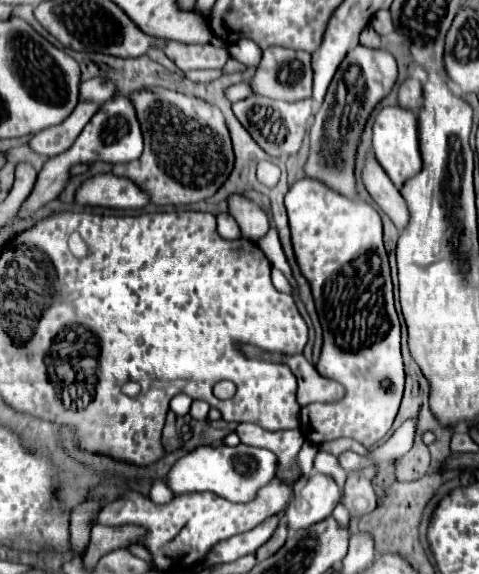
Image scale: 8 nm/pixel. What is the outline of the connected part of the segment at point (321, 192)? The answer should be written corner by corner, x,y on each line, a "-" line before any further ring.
318,179
296,181
286,193
286,211
296,261
302,275
312,285
316,311
324,329
324,345
316,369
320,375
344,385
346,395
334,403
312,403
312,363
308,363
304,355
266,355
252,347
244,347
244,353
290,365
298,379
296,399
298,405
302,405
300,429
308,441
322,445
326,441
350,437
370,449
392,427
406,377
400,353
400,321
392,299
380,215
366,201
336,193

